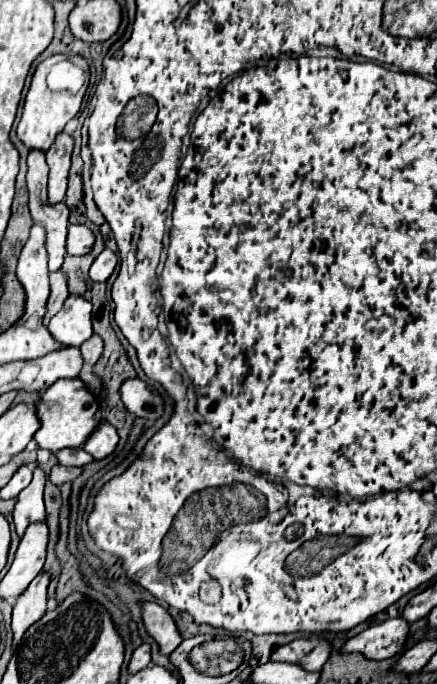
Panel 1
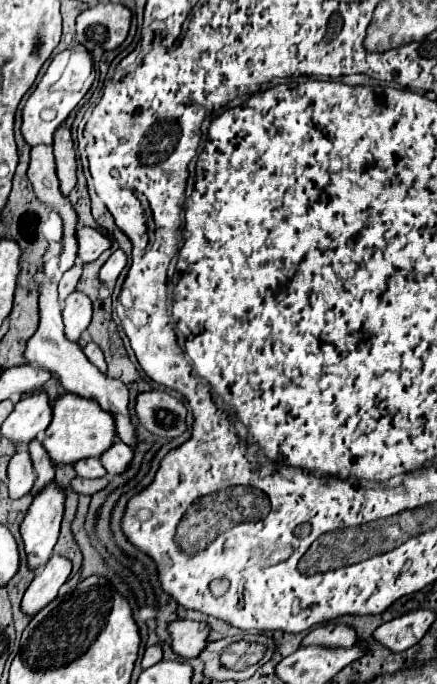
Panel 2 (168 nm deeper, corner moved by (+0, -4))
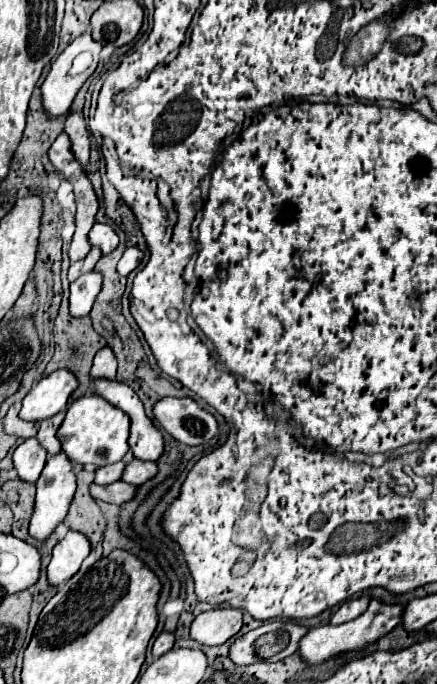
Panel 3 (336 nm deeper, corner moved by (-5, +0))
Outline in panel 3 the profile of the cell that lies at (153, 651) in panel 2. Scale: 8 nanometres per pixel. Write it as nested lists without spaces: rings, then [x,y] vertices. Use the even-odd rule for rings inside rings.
[[[160,633],[160,635],[156,637],[154,645],[152,645],[152,655],[154,655],[154,659],[158,659],[158,657],[164,655],[164,653],[168,653],[168,651],[172,649],[172,645],[174,645],[174,635],[172,635],[172,633]]]

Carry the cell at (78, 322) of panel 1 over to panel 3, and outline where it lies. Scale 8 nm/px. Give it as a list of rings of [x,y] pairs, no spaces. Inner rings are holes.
[[[96,271],[80,275],[74,283],[70,283],[70,315],[74,319],[86,317],[90,313],[92,303],[100,293],[100,285],[102,277]]]

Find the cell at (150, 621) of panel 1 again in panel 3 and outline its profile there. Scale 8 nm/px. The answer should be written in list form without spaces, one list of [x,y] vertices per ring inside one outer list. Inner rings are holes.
[[[218,607],[200,613],[190,625],[190,637],[200,645],[212,647],[226,643],[242,627],[242,613],[232,607]]]

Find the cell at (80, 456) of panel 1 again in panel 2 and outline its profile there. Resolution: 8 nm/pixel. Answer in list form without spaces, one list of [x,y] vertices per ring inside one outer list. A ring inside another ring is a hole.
[[[87,459],[87,461],[77,461],[75,465],[75,471],[79,477],[83,479],[97,479],[97,477],[103,477],[107,471],[103,469],[103,463],[99,459]]]

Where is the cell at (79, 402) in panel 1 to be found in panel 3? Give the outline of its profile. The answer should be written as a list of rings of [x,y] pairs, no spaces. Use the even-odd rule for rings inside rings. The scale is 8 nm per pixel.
[[[82,395],[68,405],[66,417],[56,435],[58,441],[62,443],[62,451],[68,455],[72,463],[102,467],[116,463],[126,455],[128,429],[130,429],[130,417],[122,409],[116,409],[114,405],[106,403],[96,395]]]

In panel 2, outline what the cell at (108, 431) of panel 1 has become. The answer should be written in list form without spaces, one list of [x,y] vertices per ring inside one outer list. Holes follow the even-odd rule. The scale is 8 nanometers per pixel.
[[[117,441],[99,459],[109,475],[121,475],[129,467],[129,463],[133,461],[133,449],[127,447],[123,441]]]

